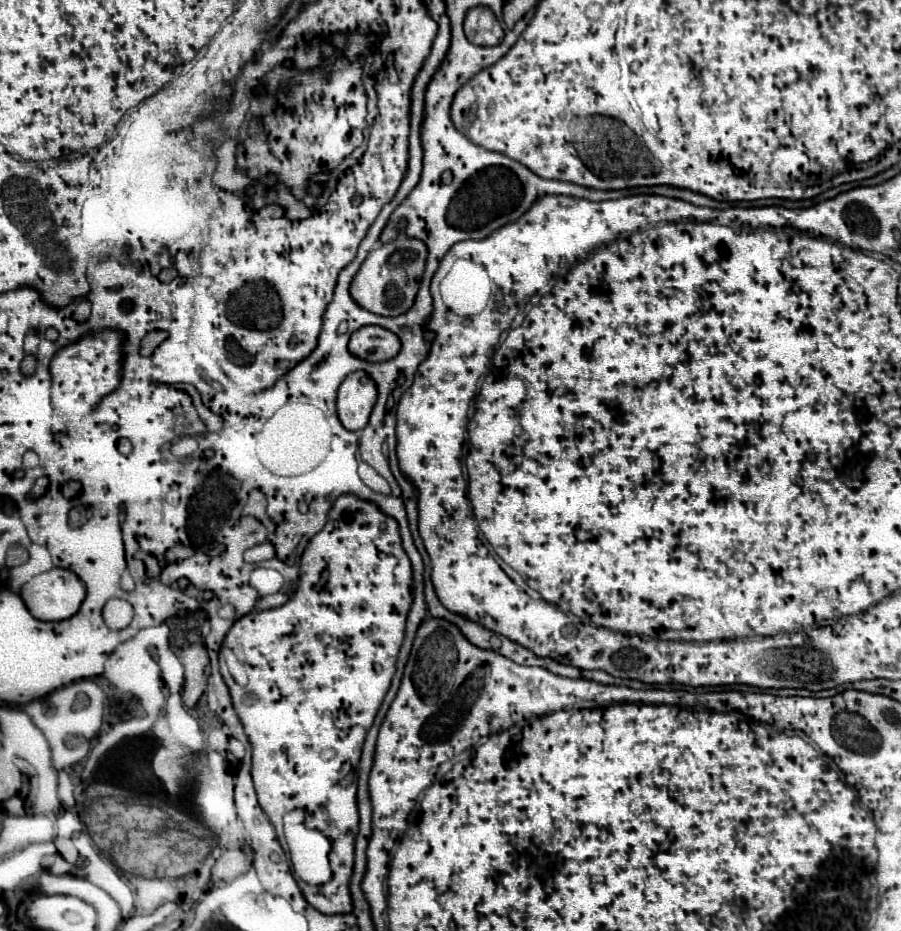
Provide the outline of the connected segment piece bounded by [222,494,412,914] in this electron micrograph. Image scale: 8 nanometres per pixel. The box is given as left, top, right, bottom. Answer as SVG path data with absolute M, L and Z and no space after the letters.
M342 494L332 504L326 526L308 542L302 554L300 578L294 596L278 608L242 616L224 638L224 646L236 654L248 672L246 686L238 686L228 670L222 670L222 678L252 744L252 780L260 806L276 826L278 838L284 838L282 816L302 806L306 810L306 826L320 830L332 840L332 880L322 886L310 886L298 880L304 898L322 914L348 914L352 910L348 882L354 866L354 838L358 834L358 778L352 776L358 776L360 750L366 732L390 688L400 650L390 646L360 650L354 638L340 636L340 630L332 636L332 616L408 616L412 604L412 578L400 578L400 572L396 570L398 542L400 532L394 518L380 512L374 502L362 500L354 494Z

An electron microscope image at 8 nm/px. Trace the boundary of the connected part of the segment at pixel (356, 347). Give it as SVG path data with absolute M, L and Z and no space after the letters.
M362 326L350 336L350 352L368 362L390 360L400 352L400 338L382 326Z

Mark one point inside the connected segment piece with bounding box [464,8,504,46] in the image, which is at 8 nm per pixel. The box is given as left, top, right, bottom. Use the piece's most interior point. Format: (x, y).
(476, 35)

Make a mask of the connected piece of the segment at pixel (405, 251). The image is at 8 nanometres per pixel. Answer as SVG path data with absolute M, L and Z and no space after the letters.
M416 238L392 240L386 244L380 244L368 254L364 264L360 266L360 272L352 280L352 286L350 286L352 298L364 310L380 316L400 316L408 312L420 288L420 276L424 274L426 256L428 256L426 244Z

